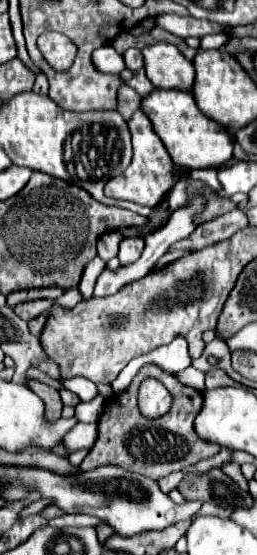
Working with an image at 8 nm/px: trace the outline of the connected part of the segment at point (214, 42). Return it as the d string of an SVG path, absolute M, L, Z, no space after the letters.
M210 34L210 36L204 36L202 38L202 48L216 48L216 50L222 50L226 44L228 44L230 36L228 34Z

